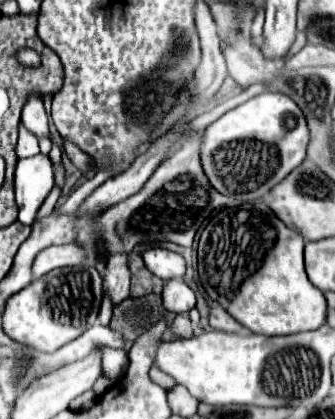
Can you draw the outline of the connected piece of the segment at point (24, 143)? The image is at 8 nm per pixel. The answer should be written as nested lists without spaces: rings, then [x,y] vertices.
[[[20,124],[20,138],[18,138],[18,146],[16,146],[16,154],[18,158],[28,158],[38,154],[38,138],[24,128],[24,124]]]

